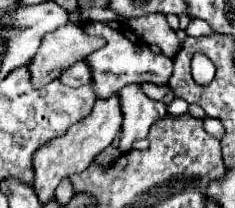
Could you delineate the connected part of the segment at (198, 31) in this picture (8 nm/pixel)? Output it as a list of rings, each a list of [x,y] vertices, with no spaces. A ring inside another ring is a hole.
[[[194,19],[194,21],[190,21],[190,25],[186,27],[184,33],[192,35],[192,37],[202,37],[202,35],[212,35],[214,31],[212,31],[212,27],[208,27],[208,23],[204,23],[200,19]]]

